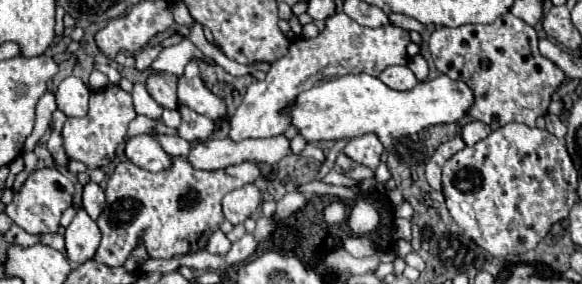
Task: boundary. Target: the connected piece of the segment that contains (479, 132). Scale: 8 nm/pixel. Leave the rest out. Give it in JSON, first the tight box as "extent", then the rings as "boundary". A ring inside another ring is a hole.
{"extent":[461,121,491,145],"boundary":[[[469,121],[463,129],[461,129],[461,137],[465,141],[465,145],[475,145],[477,141],[485,139],[491,133],[491,127],[481,123],[481,121]]]}

